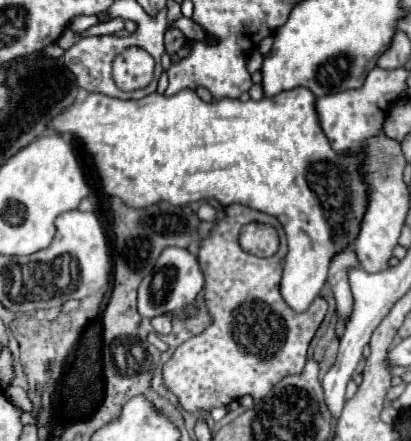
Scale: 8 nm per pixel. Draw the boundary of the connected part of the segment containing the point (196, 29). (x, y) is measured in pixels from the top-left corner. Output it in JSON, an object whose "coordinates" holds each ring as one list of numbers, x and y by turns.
{"coordinates":[[180,17,174,27,178,27,186,37,188,41,208,41,208,43,216,43,216,39,212,39,200,25,196,25,192,19,186,19,186,17]]}

